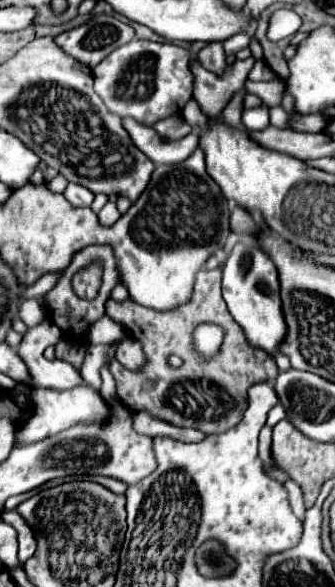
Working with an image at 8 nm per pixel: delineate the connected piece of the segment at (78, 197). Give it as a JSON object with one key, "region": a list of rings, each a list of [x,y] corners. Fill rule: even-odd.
{"region":[[[69,183],[63,195],[75,207],[89,207],[93,203],[93,197],[95,197],[87,187],[77,185],[77,183]]]}

